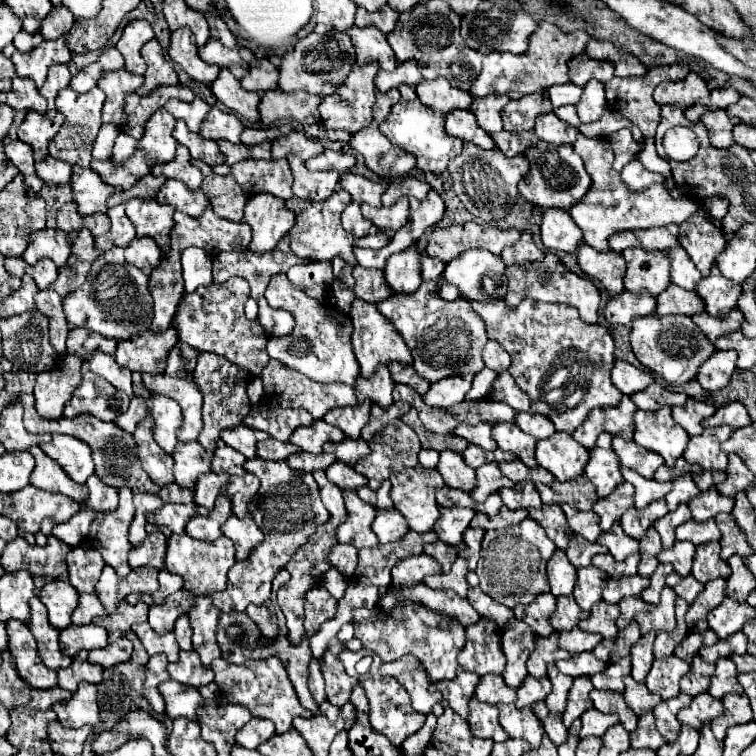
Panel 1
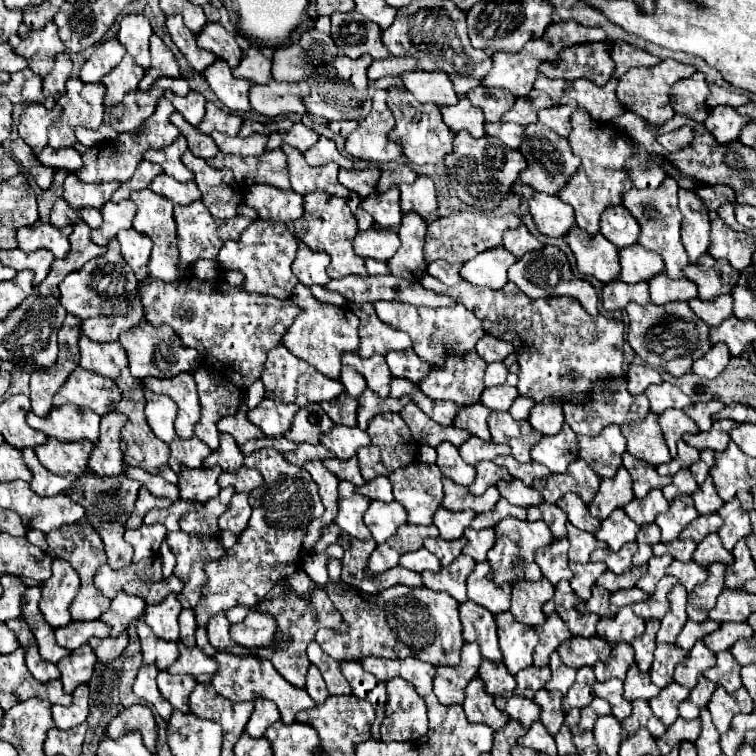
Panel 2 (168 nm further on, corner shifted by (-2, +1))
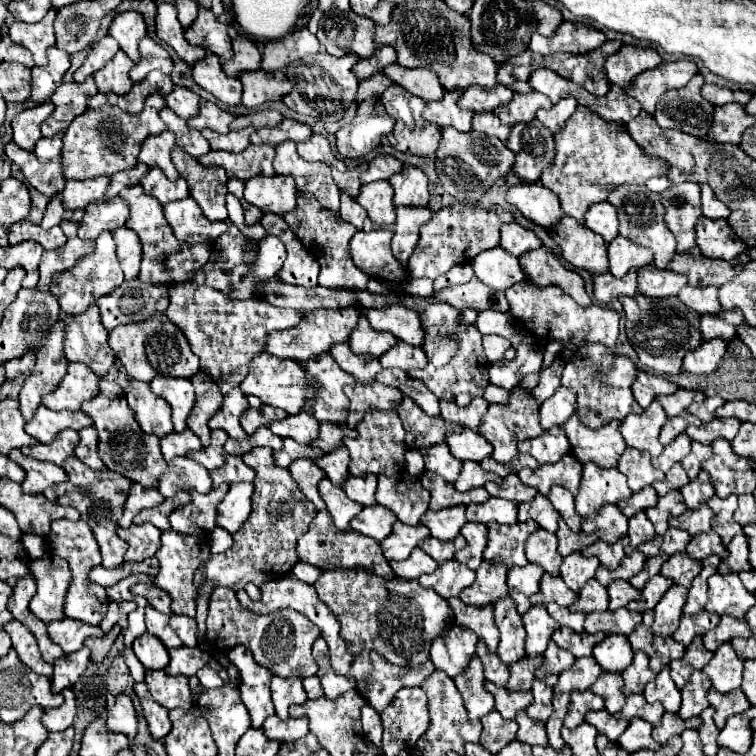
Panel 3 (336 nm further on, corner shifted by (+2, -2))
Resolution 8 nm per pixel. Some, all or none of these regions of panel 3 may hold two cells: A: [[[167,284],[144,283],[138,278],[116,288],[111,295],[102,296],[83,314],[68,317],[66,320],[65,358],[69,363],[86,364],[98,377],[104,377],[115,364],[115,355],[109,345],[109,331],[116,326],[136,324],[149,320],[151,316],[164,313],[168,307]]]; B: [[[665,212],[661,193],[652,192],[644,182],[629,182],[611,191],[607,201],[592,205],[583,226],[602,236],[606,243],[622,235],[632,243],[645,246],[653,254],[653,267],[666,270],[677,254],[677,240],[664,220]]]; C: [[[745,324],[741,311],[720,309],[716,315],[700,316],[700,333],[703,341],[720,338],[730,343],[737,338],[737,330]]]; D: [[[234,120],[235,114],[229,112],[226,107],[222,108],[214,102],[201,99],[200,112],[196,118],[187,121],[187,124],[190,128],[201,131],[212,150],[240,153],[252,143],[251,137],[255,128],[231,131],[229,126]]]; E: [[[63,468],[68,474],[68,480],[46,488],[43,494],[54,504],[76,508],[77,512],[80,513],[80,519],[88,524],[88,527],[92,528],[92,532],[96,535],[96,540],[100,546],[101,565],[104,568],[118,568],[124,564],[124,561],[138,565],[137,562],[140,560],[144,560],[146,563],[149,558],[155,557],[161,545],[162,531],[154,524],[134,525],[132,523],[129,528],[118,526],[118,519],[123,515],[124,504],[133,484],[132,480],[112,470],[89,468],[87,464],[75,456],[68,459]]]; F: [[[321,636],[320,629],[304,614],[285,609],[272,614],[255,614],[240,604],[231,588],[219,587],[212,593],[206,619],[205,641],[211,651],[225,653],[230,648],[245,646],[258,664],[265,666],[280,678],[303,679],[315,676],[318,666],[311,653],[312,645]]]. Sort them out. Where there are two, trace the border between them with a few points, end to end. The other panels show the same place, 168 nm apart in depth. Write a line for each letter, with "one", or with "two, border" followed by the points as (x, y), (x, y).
A: two, border (95, 303), (100, 322), (109, 330)
B: two, border (606, 201), (616, 210), (619, 234)
C: one
D: two, border (200, 130), (208, 128), (220, 134), (231, 131)
E: two, border (119, 527), (115, 532), (127, 546), (123, 556), (125, 560)
F: one

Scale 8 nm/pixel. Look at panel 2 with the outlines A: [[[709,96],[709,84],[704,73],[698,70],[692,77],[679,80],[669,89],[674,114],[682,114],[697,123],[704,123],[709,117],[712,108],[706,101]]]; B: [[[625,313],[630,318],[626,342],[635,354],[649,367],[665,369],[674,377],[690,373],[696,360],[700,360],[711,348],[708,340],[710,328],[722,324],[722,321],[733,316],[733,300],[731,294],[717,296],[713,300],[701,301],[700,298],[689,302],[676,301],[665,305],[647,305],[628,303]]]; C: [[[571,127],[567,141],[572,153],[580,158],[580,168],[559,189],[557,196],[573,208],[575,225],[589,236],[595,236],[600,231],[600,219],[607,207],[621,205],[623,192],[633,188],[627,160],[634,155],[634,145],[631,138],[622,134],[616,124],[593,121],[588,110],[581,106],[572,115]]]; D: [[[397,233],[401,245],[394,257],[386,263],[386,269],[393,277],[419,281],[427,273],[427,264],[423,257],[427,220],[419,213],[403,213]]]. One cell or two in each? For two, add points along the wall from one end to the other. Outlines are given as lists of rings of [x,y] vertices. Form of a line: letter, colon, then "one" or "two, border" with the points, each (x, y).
A: one
B: two, border (688, 302), (689, 308), (710, 327)
C: one
D: one

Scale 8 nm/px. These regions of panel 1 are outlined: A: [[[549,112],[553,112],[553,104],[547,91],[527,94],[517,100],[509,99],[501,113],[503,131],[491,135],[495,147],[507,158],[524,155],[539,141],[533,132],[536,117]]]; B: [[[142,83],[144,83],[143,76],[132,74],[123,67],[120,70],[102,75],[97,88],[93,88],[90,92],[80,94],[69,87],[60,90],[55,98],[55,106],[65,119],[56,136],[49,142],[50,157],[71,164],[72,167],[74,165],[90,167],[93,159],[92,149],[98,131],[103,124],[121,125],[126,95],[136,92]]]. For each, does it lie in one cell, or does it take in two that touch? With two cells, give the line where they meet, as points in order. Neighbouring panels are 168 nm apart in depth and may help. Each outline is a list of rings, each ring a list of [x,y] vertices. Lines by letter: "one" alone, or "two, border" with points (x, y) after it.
A: two, border (503, 129), (505, 128), (513, 133), (532, 130)
B: two, border (97, 86), (104, 94), (100, 110), (100, 120), (103, 123)

